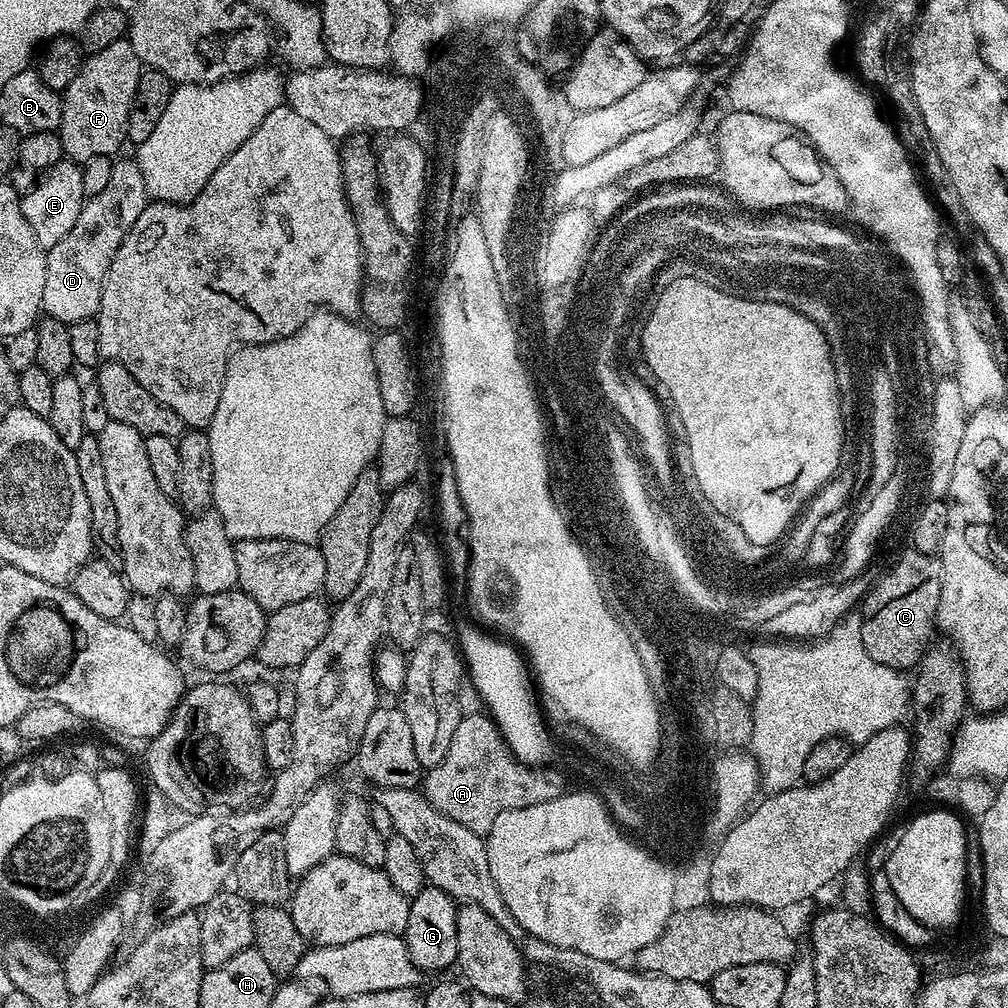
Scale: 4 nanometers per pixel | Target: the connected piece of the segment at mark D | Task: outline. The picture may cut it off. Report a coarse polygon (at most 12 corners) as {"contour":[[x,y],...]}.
{"contour":[[135,159],[112,165],[46,252],[43,311],[100,311],[118,246],[150,202]]}

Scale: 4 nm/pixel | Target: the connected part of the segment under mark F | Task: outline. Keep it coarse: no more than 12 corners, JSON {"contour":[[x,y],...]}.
{"contour":[[126,38],[81,63],[61,99],[67,159],[117,155],[141,71]]}

